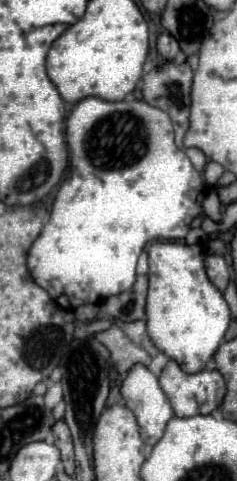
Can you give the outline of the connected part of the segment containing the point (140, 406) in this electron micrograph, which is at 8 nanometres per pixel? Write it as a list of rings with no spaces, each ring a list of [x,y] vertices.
[[[136,363],[122,381],[120,393],[126,407],[136,415],[142,439],[148,445],[154,445],[162,437],[166,423],[174,417],[174,411],[168,403],[168,397],[160,389],[156,375],[148,367]]]

